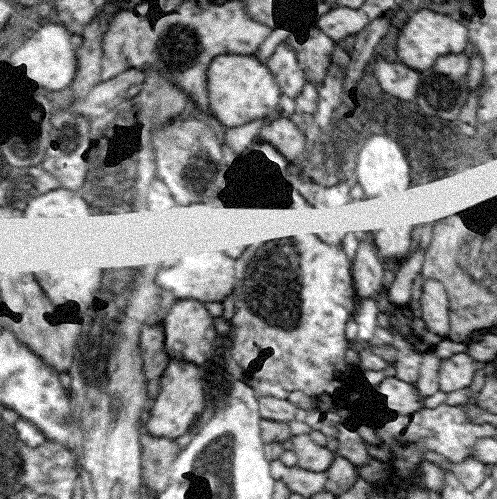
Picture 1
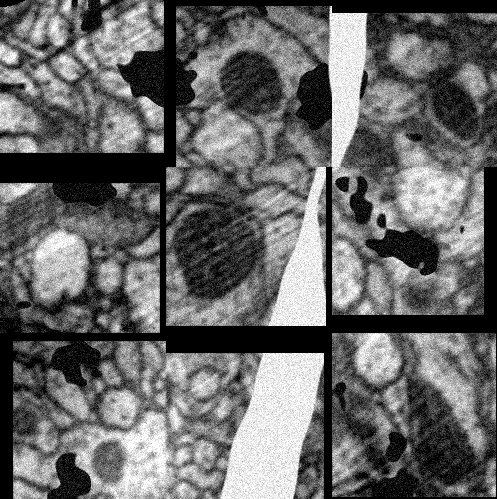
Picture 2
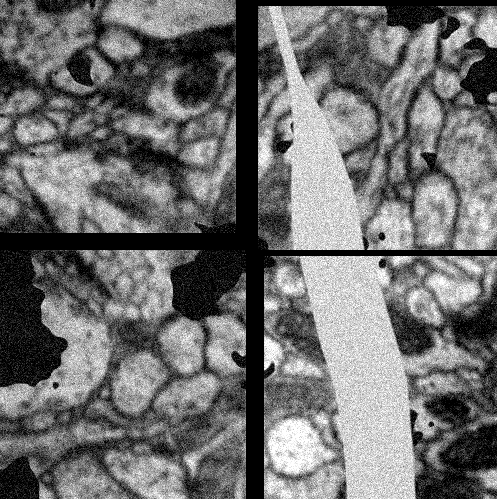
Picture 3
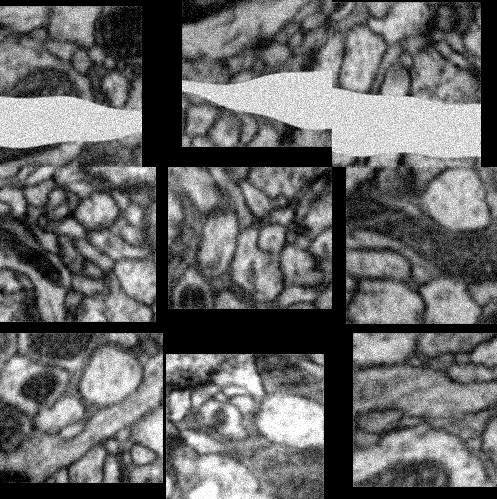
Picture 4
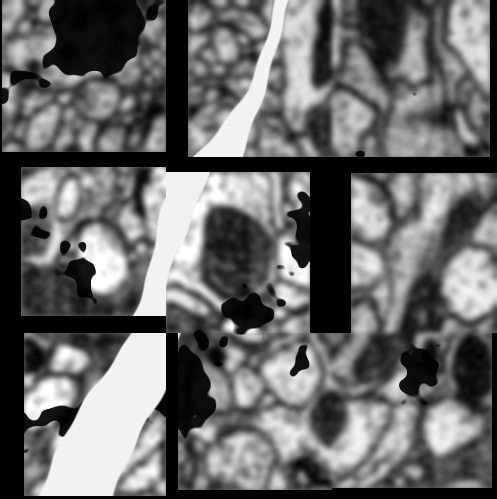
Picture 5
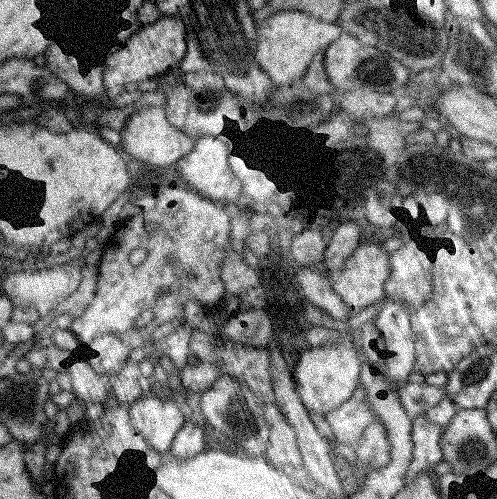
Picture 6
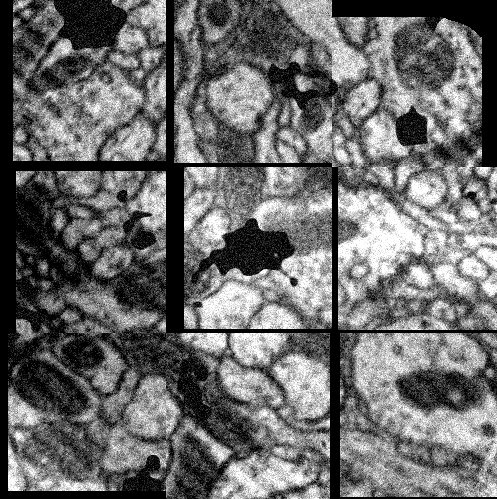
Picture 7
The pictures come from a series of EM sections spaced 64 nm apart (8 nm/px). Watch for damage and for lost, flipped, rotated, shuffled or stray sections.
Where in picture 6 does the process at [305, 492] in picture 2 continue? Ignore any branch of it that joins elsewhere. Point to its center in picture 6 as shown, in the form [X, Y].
[1, 308]

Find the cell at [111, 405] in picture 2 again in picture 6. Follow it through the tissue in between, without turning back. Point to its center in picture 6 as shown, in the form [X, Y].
[107, 355]

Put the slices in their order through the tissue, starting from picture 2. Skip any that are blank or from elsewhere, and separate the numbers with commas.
2, 5, 1, 4, 7, 3, 6

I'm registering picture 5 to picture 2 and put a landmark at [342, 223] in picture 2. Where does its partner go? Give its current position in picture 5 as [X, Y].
[385, 255]

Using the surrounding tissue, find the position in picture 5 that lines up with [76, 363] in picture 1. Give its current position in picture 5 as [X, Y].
[483, 212]

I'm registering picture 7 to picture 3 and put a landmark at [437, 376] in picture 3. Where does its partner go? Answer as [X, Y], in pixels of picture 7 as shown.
[98, 329]

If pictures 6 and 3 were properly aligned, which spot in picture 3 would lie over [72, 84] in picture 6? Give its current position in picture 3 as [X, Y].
[74, 453]

